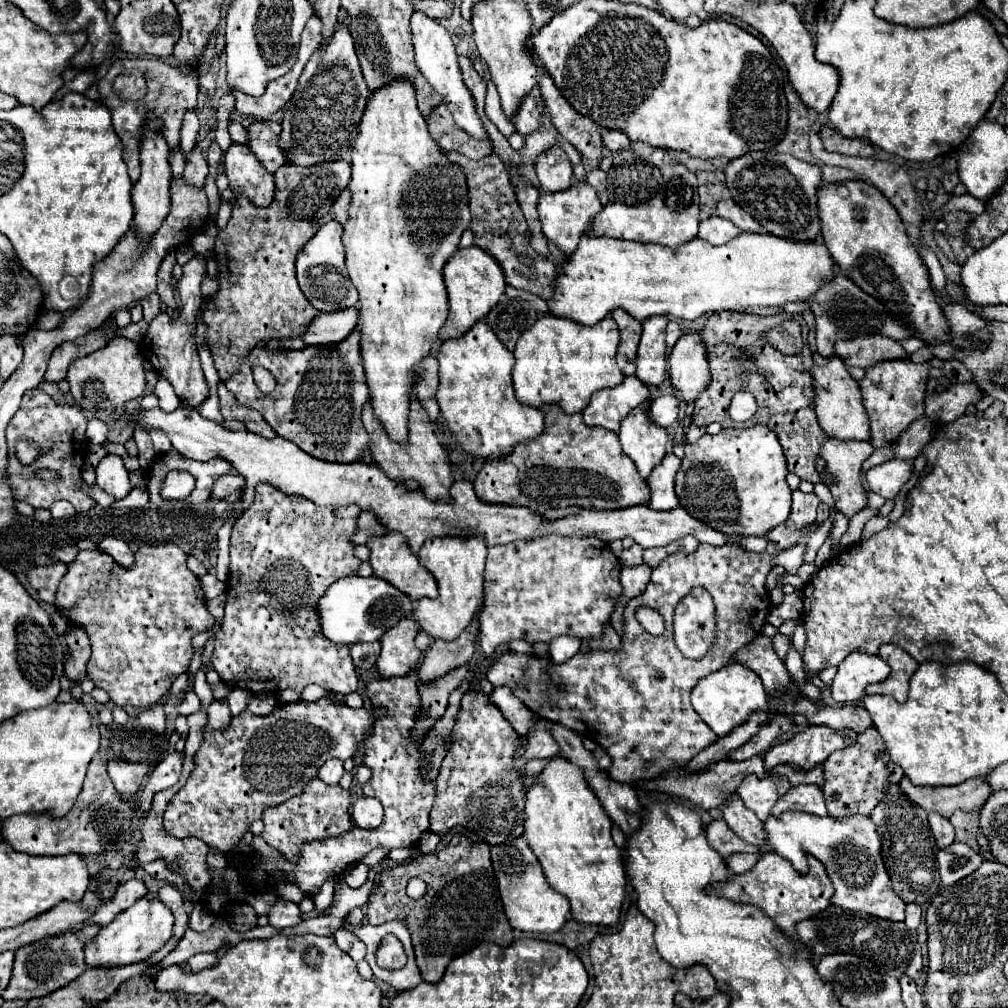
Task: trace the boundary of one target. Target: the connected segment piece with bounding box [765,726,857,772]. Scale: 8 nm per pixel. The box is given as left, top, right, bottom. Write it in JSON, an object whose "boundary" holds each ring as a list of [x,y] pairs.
{"boundary":[[[809,726],[805,732],[793,736],[789,742],[785,744],[777,744],[773,746],[767,754],[765,754],[765,770],[773,770],[779,764],[787,764],[799,770],[811,770],[813,766],[821,766],[835,750],[843,750],[845,746],[853,746],[855,744],[857,734],[853,734],[851,730],[833,730],[829,726]]]}

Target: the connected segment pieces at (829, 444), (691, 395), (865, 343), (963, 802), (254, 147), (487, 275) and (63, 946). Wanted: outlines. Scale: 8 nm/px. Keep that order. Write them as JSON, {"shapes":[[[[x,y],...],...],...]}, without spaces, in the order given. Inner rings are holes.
{"shapes":[[[[827,438],[827,442],[821,446],[821,456],[825,458],[825,472],[821,474],[821,482],[825,482],[835,498],[835,506],[841,514],[845,514],[847,518],[853,518],[857,512],[867,508],[867,492],[861,484],[859,472],[861,472],[861,464],[871,456],[873,446],[867,442],[841,442],[835,438]]],[[[699,332],[683,334],[669,356],[669,374],[675,390],[683,400],[697,400],[707,382],[711,382],[707,348],[699,338]]],[[[881,334],[863,336],[847,342],[835,344],[835,354],[847,364],[847,366],[859,366],[867,370],[875,362],[885,362],[891,358],[909,358],[909,354],[901,348],[899,342],[885,338]]],[[[903,778],[899,786],[915,804],[919,804],[925,810],[937,812],[943,818],[951,818],[955,810],[967,810],[967,812],[981,810],[983,802],[987,802],[987,798],[993,792],[985,778],[975,778],[957,786],[939,786],[939,788],[913,786],[907,778]]],[[[253,122],[249,128],[249,148],[257,160],[275,174],[277,168],[287,164],[287,156],[279,148],[281,124],[277,122]]],[[[477,246],[461,248],[447,260],[443,268],[443,278],[449,294],[449,318],[439,330],[439,340],[451,340],[463,336],[473,324],[485,318],[487,312],[501,300],[507,284],[503,278],[503,270],[499,268],[501,266],[495,262],[495,258],[491,258]]],[[[87,926],[85,930],[77,932],[77,934],[63,934],[63,936],[49,936],[43,938],[31,946],[23,946],[15,952],[15,966],[13,966],[13,976],[9,986],[3,990],[3,1000],[31,1000],[31,998],[43,998],[63,986],[67,986],[69,982],[73,982],[75,978],[79,978],[79,974],[83,974],[83,970],[87,968],[85,960],[83,960],[83,946],[85,942],[89,942],[91,938],[95,938],[99,932],[97,926]]]]}

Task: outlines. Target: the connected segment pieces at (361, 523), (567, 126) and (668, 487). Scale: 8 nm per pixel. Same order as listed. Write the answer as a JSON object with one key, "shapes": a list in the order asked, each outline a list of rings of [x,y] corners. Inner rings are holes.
{"shapes":[[[[361,512],[357,520],[357,530],[351,536],[351,544],[365,544],[367,538],[371,536],[383,536],[381,534],[381,524],[371,512]]],[[[545,74],[541,82],[541,104],[551,114],[557,132],[581,152],[581,156],[591,160],[603,158],[603,140],[599,134],[599,126],[591,122],[587,116],[575,112],[569,102],[561,96],[561,92],[553,86],[549,74]]],[[[667,452],[663,462],[659,466],[655,466],[655,470],[651,472],[651,476],[647,478],[649,488],[651,488],[651,500],[649,500],[649,508],[653,510],[673,510],[677,508],[679,500],[675,496],[675,474],[681,466],[681,460],[673,454]]]]}

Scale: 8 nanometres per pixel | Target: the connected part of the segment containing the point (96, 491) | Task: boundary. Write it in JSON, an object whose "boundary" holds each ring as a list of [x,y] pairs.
{"boundary":[[[85,484],[85,490],[91,494],[91,498],[95,500],[95,504],[99,504],[99,506],[111,506],[115,502],[115,498],[107,496],[99,486],[87,486]]]}

